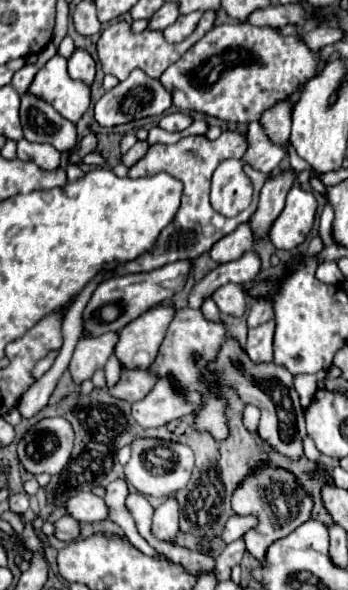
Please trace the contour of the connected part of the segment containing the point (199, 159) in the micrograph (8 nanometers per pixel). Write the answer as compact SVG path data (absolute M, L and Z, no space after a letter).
M224 131L216 141L210 141L204 135L190 135L180 139L174 145L162 145L156 143L148 149L148 153L130 167L128 177L148 177L148 175L156 175L158 171L166 171L172 177L180 179L184 183L184 195L182 195L182 207L178 211L178 215L174 217L174 221L160 233L156 245L152 247L152 251L144 253L144 257L136 257L136 261L128 261L124 265L116 267L118 275L126 275L126 273L140 273L140 271L152 271L158 269L166 263L174 263L180 259L196 259L202 253L210 251L210 247L222 239L224 235L232 233L234 229L238 229L242 223L248 223L256 211L258 205L258 193L264 185L264 181L268 177L272 177L274 173L262 173L256 171L252 165L244 165L244 173L252 179L254 185L254 199L250 203L248 209L244 209L240 215L236 217L224 217L220 213L216 213L210 205L210 179L214 169L224 161L224 159L242 159L246 153L246 139L236 133L236 131Z

